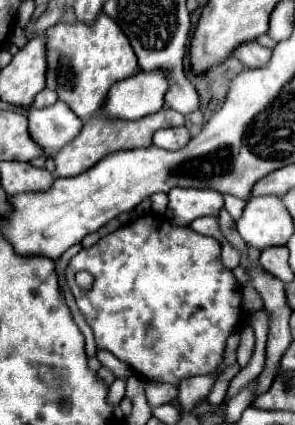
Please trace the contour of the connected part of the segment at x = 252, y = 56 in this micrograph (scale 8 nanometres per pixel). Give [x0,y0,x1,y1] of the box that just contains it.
[231,41,271,69]

